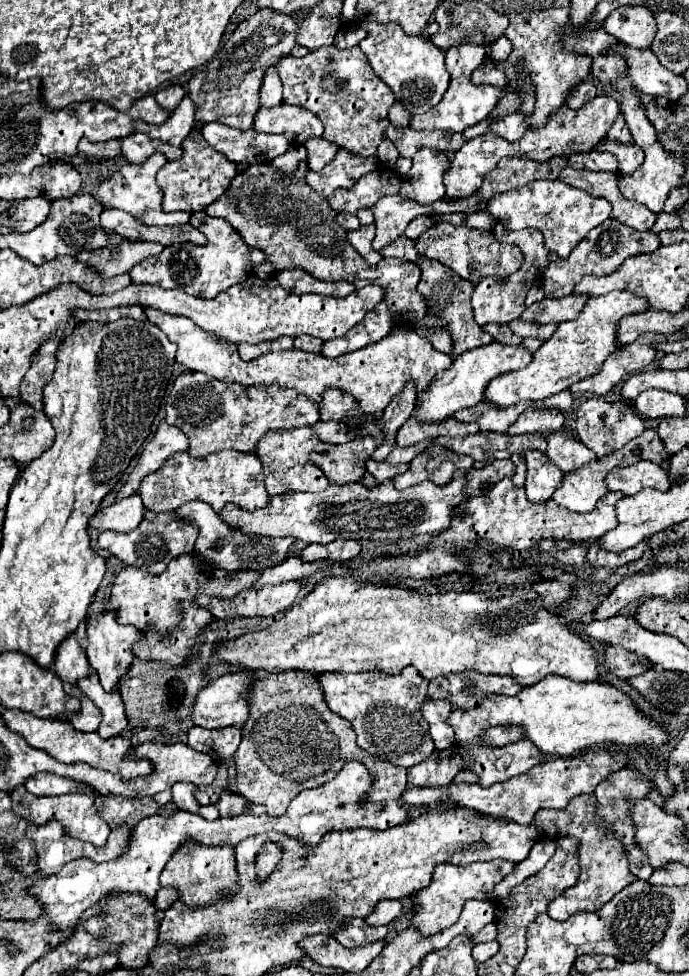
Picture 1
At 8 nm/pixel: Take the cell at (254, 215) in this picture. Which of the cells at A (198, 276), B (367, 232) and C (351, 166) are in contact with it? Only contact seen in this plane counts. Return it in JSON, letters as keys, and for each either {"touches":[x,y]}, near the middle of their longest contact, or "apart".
{"A":{"touches":[229,225]},"B":{"touches":[359,253]},"C":{"touches":[313,188]}}

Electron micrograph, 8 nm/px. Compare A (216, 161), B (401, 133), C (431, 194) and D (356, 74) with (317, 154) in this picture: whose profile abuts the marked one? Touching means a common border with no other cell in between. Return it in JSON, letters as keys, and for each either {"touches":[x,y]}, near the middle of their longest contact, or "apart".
{"A":"apart","B":"apart","C":"apart","D":{"touches":[331,141]}}

